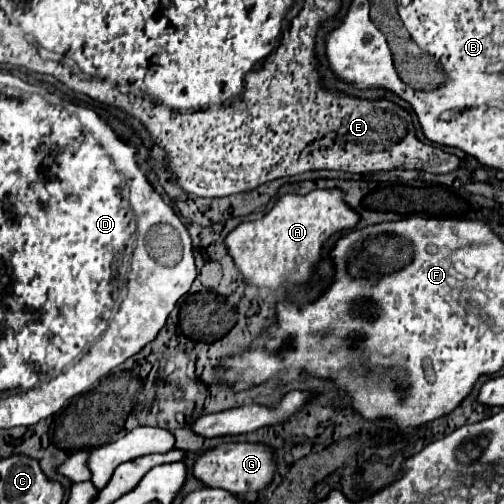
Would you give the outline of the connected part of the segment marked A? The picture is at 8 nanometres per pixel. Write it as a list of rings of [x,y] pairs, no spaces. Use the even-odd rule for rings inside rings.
[[[314,189],[306,195],[286,193],[278,197],[272,211],[268,211],[262,219],[238,223],[230,231],[232,237],[226,235],[224,243],[246,285],[256,287],[278,283],[292,289],[296,285],[306,285],[310,275],[314,275],[322,243],[340,231],[354,229],[358,223],[360,215],[346,203],[340,189]],[[294,261],[296,271],[292,271]]]

